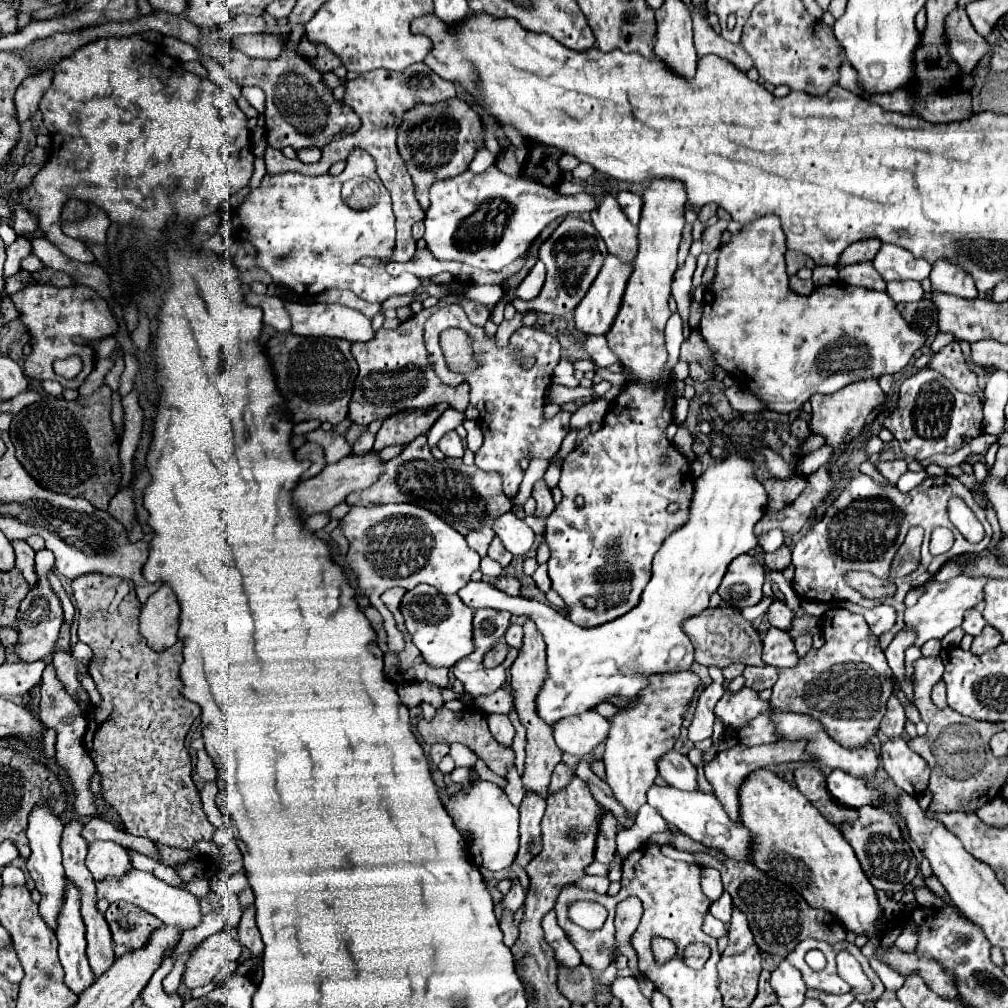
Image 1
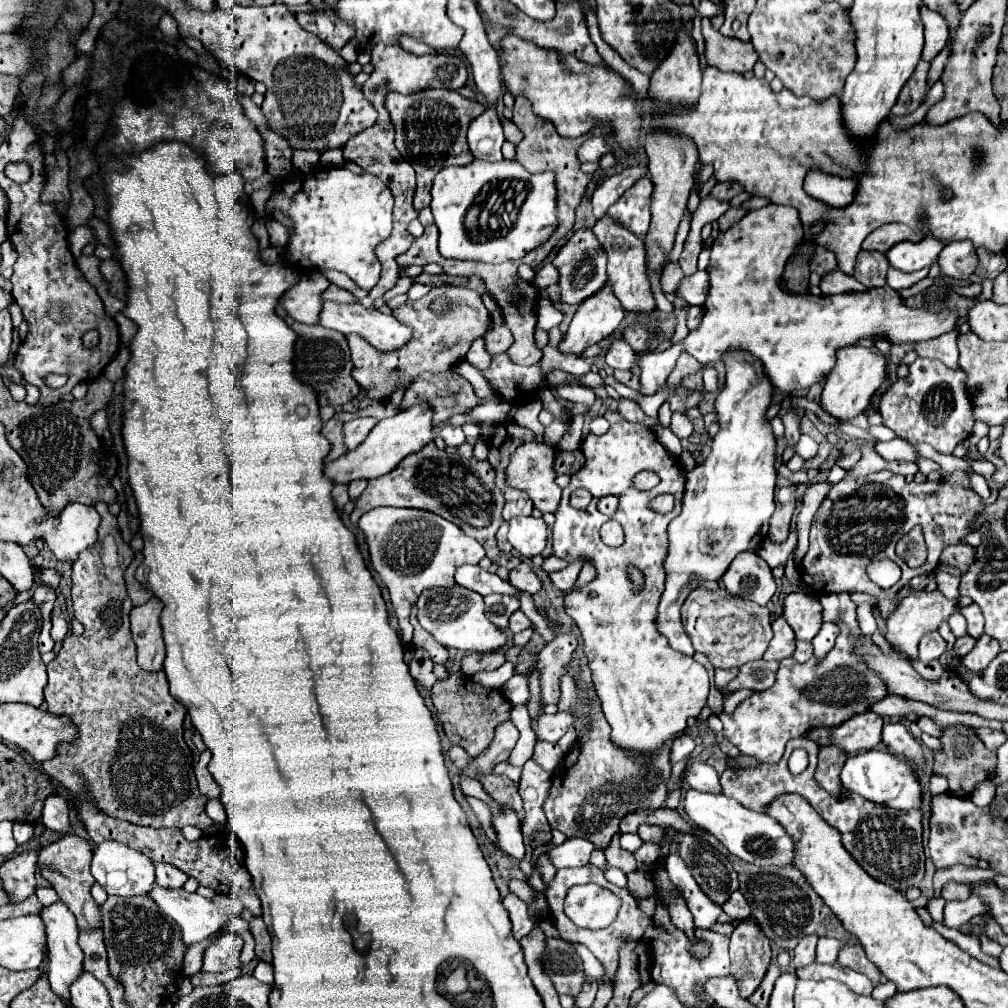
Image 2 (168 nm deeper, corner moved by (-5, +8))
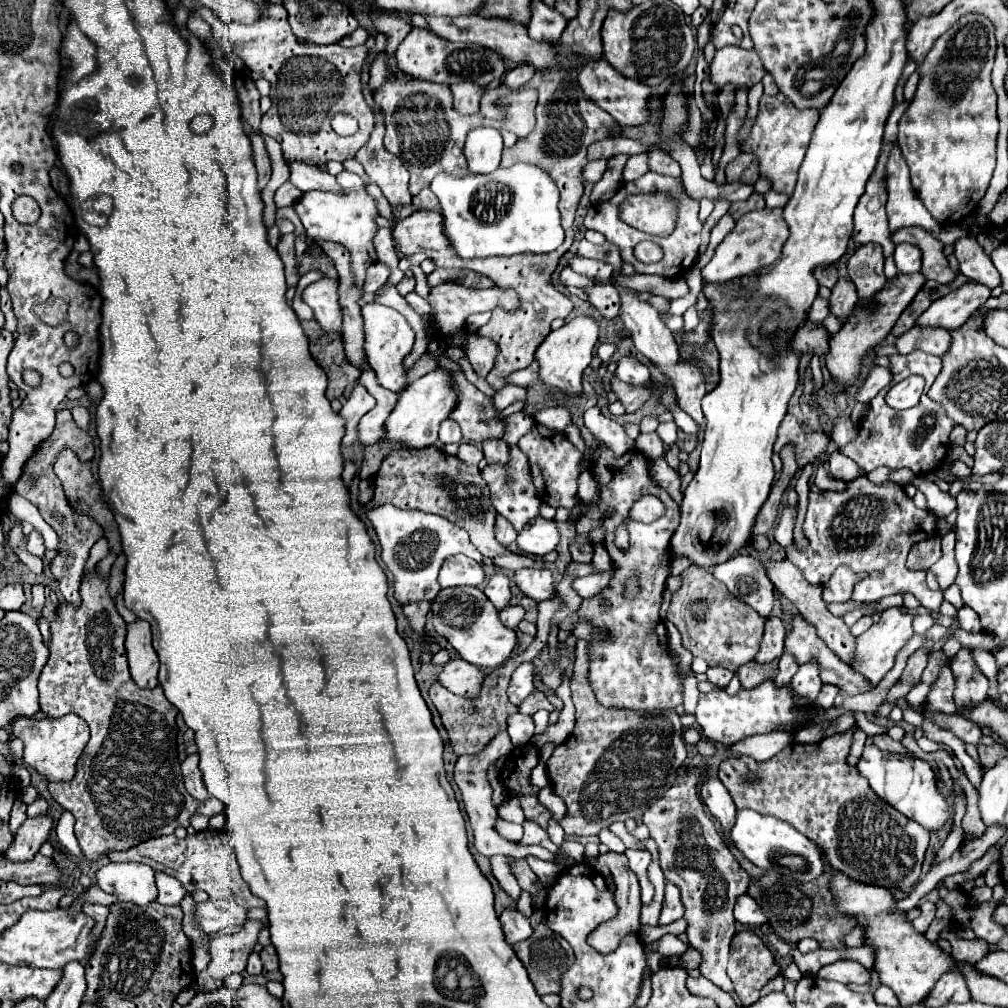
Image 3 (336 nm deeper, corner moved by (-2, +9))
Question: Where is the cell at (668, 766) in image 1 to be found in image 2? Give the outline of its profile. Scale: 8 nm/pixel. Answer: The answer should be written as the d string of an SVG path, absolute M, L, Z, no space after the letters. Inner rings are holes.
M691 759L687 763L687 769L683 771L683 781L697 791L721 791L717 771L699 759Z

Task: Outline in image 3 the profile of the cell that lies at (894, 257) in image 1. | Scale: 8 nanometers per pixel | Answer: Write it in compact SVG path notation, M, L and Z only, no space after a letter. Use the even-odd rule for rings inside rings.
M908 242L896 244L894 260L896 260L898 272L902 272L902 274L920 272L920 266L922 266L922 252L920 252L918 246L912 246L912 244L908 244Z

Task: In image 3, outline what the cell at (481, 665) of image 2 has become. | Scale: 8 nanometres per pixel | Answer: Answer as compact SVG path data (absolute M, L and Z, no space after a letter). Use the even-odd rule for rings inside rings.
M452 658L438 674L436 680L446 686L452 694L458 694L462 698L474 700L480 694L480 686L484 680L484 672L476 666L470 666L462 658Z

